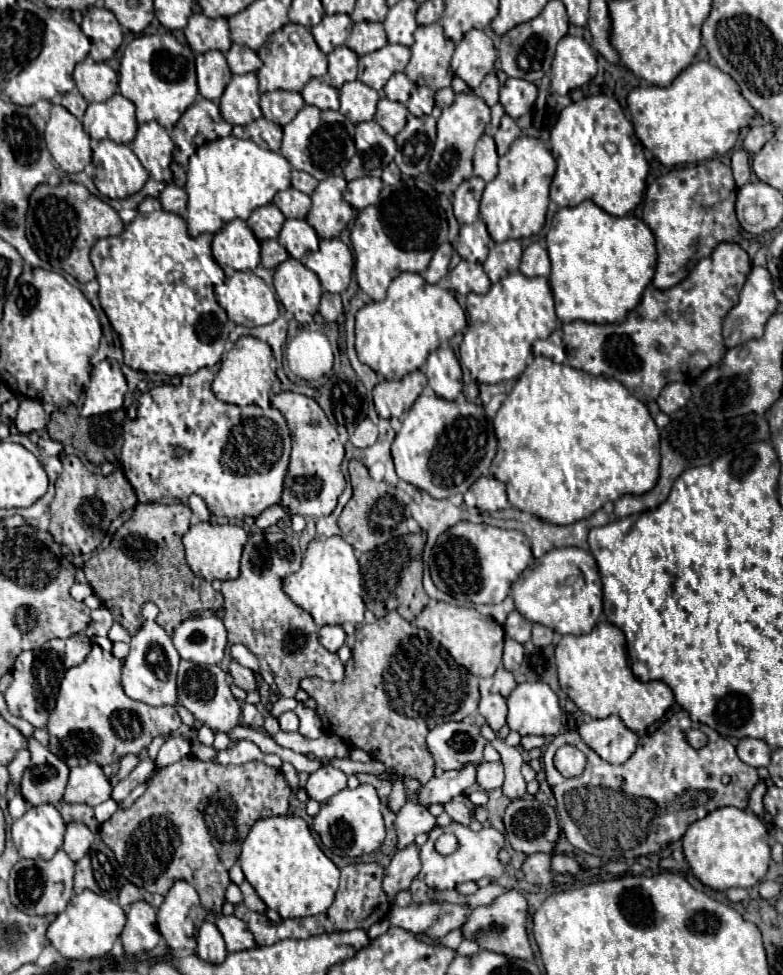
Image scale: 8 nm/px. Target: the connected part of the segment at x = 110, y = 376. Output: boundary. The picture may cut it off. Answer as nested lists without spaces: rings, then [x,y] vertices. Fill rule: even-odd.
[[[115,359],[99,361],[91,371],[91,383],[85,389],[85,403],[81,407],[81,417],[121,409],[125,393],[127,393],[127,381],[121,373],[119,363]]]

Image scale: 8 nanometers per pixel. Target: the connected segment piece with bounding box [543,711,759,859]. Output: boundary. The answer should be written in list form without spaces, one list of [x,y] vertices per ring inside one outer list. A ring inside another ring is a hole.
[[[679,711],[675,713],[667,723],[657,727],[653,733],[647,733],[639,739],[637,751],[621,765],[611,765],[603,761],[593,749],[589,749],[577,731],[569,731],[563,735],[557,735],[543,753],[543,767],[547,773],[547,783],[557,799],[557,815],[561,819],[561,827],[569,843],[585,853],[597,855],[601,859],[611,857],[627,857],[635,859],[641,855],[649,855],[655,851],[665,849],[667,845],[679,841],[685,833],[685,829],[693,823],[703,819],[707,813],[733,805],[739,809],[747,809],[749,793],[759,783],[757,769],[751,765],[745,765],[737,753],[735,747],[721,737],[715,729],[709,729],[707,725],[701,725],[697,721],[691,721],[689,713]],[[699,729],[707,735],[707,747],[695,749],[687,743],[687,731]],[[561,745],[575,745],[579,751],[585,753],[587,765],[585,771],[579,777],[563,777],[557,767],[553,765],[553,753]]]

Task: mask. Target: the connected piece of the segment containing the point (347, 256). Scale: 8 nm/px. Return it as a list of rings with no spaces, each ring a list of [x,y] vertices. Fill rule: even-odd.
[[[321,239],[317,253],[307,253],[303,265],[317,273],[329,293],[343,293],[351,281],[353,253],[341,239]]]

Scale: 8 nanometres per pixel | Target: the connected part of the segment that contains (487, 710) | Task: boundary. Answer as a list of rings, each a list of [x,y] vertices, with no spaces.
[[[491,693],[481,697],[479,701],[479,713],[485,717],[485,721],[489,723],[489,727],[493,731],[499,731],[505,725],[505,717],[507,717],[507,703],[501,695]]]

